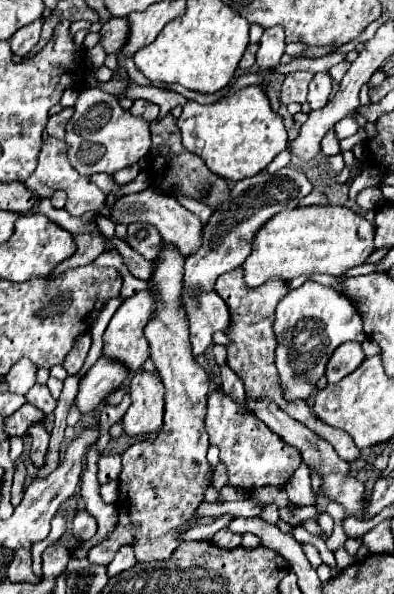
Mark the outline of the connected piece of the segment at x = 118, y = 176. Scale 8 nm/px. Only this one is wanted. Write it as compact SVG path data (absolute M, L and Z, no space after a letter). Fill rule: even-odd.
M134 165L134 167L128 167L128 169L122 169L122 171L114 173L112 177L114 177L114 181L116 181L118 185L126 185L126 183L134 181L134 177L136 177L136 175L138 175L138 165Z

